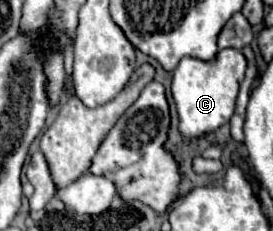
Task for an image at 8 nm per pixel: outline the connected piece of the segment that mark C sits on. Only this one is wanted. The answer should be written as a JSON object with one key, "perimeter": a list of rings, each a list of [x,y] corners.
{"perimeter":[[[223,49],[217,53],[217,57],[211,63],[183,57],[177,69],[173,71],[173,83],[171,83],[171,95],[177,105],[177,117],[179,117],[179,133],[187,139],[203,137],[207,133],[217,131],[221,125],[229,123],[231,115],[235,113],[235,101],[239,93],[239,85],[245,77],[247,61],[241,51],[235,49]]]}

